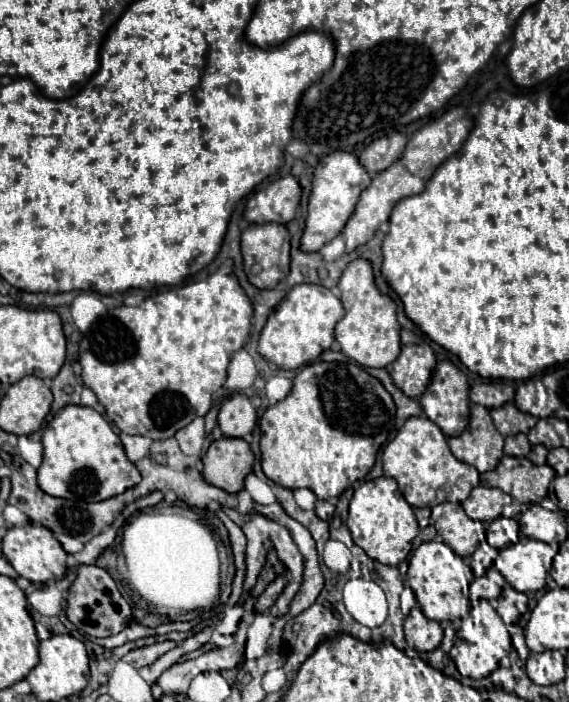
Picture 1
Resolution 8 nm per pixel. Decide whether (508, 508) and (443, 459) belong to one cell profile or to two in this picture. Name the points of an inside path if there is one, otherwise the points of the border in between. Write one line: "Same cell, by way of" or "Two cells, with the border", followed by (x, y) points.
Two cells, with the border (462, 504), (464, 503), (464, 500), (467, 500), (467, 497), (471, 494), (471, 491), (473, 491), (473, 489), (480, 484)

